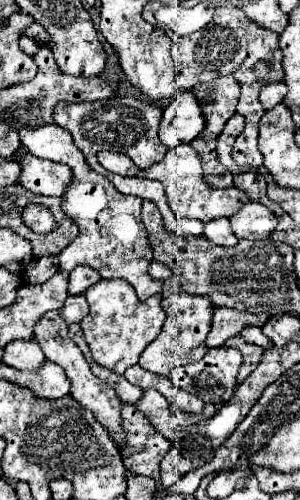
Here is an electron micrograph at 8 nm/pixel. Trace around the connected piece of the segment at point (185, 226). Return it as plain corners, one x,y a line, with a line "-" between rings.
126,193
126,195
136,195
136,197
142,197
142,199
148,199
148,201
154,201
154,205
158,207
162,221
164,221
164,229
170,231
172,235
176,237
190,237
190,235
204,235
204,223
202,221
180,221
174,211
170,211
170,205
168,203
156,203
158,197
156,195
150,195
150,193

